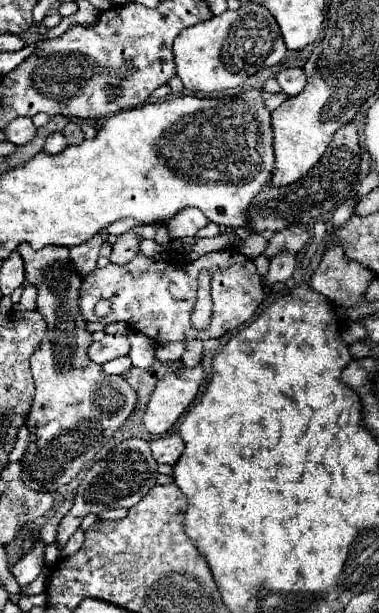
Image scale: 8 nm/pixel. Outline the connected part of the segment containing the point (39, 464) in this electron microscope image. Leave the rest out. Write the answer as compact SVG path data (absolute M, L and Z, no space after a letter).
M20 243L16 249L24 259L26 281L38 285L38 311L42 313L48 331L40 343L40 347L32 353L32 375L36 383L36 395L32 401L32 409L28 421L34 421L32 443L24 455L22 481L26 487L34 491L56 491L58 487L70 483L82 469L86 469L96 453L112 439L114 431L130 417L136 405L136 391L126 383L120 375L104 375L102 367L92 363L86 357L86 349L92 343L92 335L86 331L86 321L78 309L78 289L82 279L74 273L72 263L68 259L68 247L46 245L44 249L32 249L28 243Z

